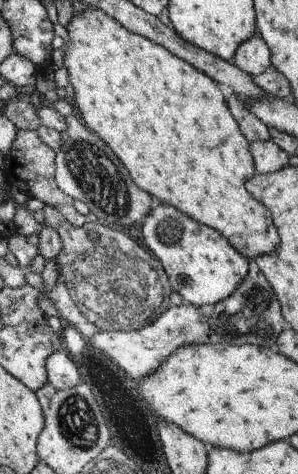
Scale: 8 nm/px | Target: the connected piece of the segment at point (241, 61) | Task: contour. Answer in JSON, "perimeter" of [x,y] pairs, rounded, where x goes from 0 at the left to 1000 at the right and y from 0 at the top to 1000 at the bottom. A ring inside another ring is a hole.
{"perimeter":[[[866,72],[819,86],[782,118],[789,137],[839,160],[866,160],[913,141],[909,114],[896,89]]]}

